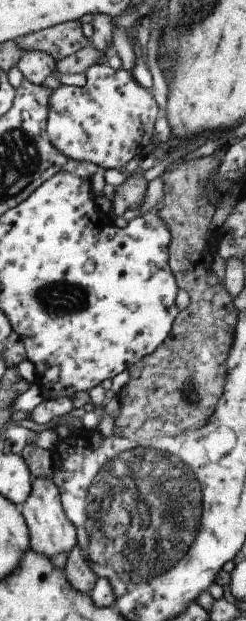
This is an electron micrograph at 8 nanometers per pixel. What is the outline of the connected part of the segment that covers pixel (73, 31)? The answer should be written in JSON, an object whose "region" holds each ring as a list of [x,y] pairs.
{"region":[[[78,20],[64,22],[40,31],[25,35],[16,45],[22,52],[39,51],[47,53],[56,63],[66,56],[75,54],[91,45],[83,37]]]}

